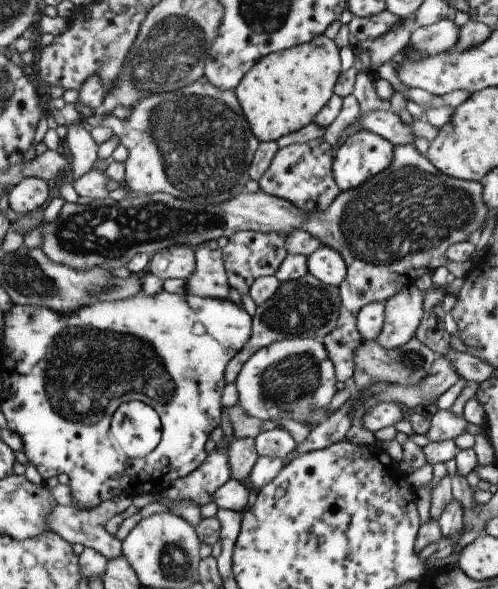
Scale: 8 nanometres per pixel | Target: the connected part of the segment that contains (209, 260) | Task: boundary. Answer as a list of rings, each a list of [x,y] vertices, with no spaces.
[[[203,243],[195,248],[195,271],[184,281],[187,294],[227,300],[228,283],[222,264],[222,249],[209,249]]]

